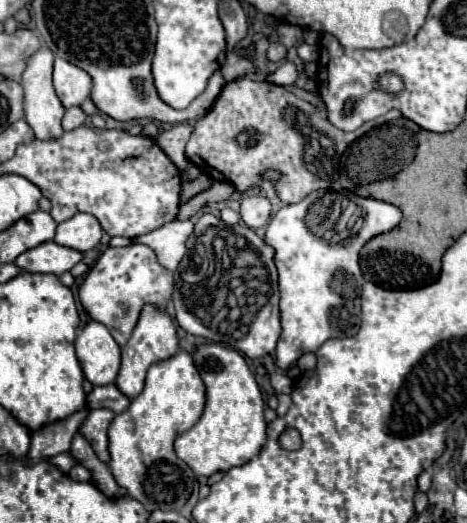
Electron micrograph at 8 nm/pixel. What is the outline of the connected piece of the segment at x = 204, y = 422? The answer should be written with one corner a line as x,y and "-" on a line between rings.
210,343
210,345
198,347
198,349
192,349
192,353
196,359
196,367
204,379
204,385
206,385
206,407
204,407
204,413
198,419
198,423
192,429
178,435
174,447
176,447
176,455
184,463
188,463
196,475
210,477
212,473
228,471
236,465
244,465
262,451
262,447
266,443
264,399
262,399
262,393
260,393
256,379
252,377
252,371
246,365
244,355
240,355
236,349
223,344

